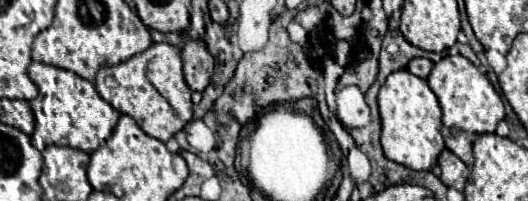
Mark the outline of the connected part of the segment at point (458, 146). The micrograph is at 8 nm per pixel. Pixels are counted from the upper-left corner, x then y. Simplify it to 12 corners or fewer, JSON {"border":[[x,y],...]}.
{"border":[[461,54],[427,82],[445,146],[471,168],[475,138],[505,118],[501,96]]}

